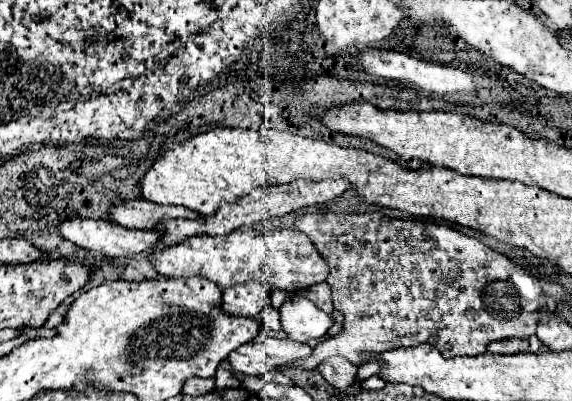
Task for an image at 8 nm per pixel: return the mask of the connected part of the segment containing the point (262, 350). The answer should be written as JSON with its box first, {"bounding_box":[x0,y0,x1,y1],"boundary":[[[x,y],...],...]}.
{"bounding_box":[229,338,313,376],"boundary":[[[267,338],[261,344],[247,342],[231,352],[229,366],[233,372],[243,372],[247,376],[259,376],[267,374],[273,368],[291,366],[299,360],[305,360],[311,356],[313,348],[289,338]]]}

